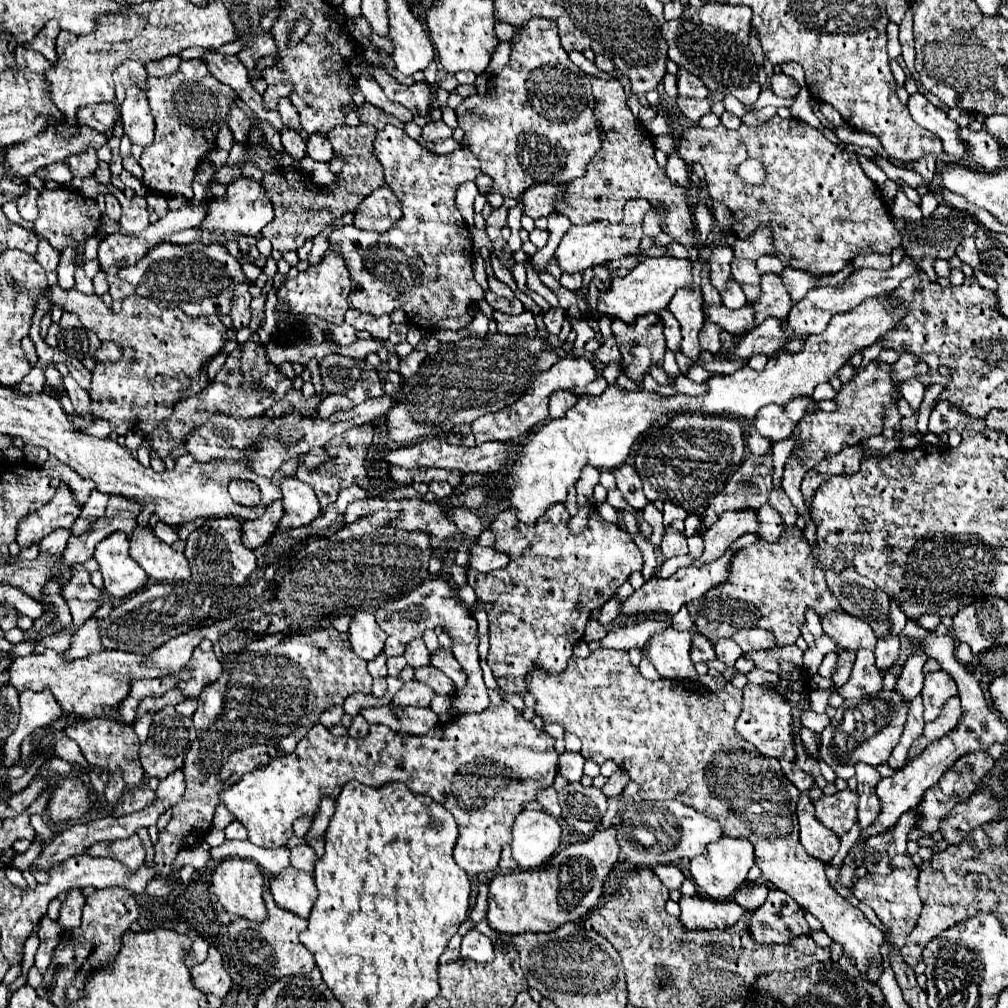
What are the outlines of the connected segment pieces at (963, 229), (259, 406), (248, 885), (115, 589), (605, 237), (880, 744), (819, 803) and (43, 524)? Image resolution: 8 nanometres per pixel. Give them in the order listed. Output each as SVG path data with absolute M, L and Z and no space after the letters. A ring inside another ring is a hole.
M940 204L940 206L934 210L932 216L922 218L922 220L918 220L918 222L908 222L908 226L904 228L904 232L900 232L900 236L902 236L902 244L900 244L900 246L904 248L906 256L912 256L912 258L920 260L922 270L934 280L934 278L936 278L936 272L934 272L934 266L932 266L934 260L938 260L938 258L940 258L940 260L952 258L956 246L958 246L966 236L970 236L970 234L976 238L976 248L978 248L980 252L984 252L984 250L988 250L988 248L992 246L990 236L982 230L980 224L976 224L976 222L972 220L972 216L970 216L968 212L960 212L960 210L956 210L956 208L948 206L948 204Z
M236 348L228 354L228 416L256 418L262 416L274 402L292 388L292 380L278 372L276 364L270 364L264 348ZM284 382L284 384L282 384Z
M222 860L212 874L212 888L222 908L238 918L262 922L266 914L260 868L250 860Z
M110 534L104 538L94 552L104 576L104 588L114 598L126 598L146 586L148 576L128 554L128 536Z
M636 198L626 202L626 210L624 210L624 220L620 224L610 224L610 222L592 222L586 226L570 226L568 232L562 236L554 258L560 266L562 272L566 274L576 274L576 272L584 272L590 266L596 264L604 264L608 260L616 260L616 258L624 258L628 254L636 254L640 238L642 238L642 216L652 208L652 204L644 198Z
M898 702L898 706L892 706L892 718L890 718L890 722L886 726L882 726L872 738L864 738L860 742L854 736L842 734L838 730L840 724L842 724L842 714L838 712L838 716L832 718L832 724L828 728L824 728L824 732L822 732L822 738L826 738L826 750L820 752L820 758L828 766L832 766L832 768L836 768L840 764L854 766L856 762L864 762L864 764L870 764L870 766L878 766L878 764L886 762L888 756L890 756L890 752L892 752L892 748L898 744L898 740L902 736L902 728L904 728L904 722L906 722L906 710L908 710L908 706L904 702Z
M850 788L840 790L832 796L822 796L812 804L816 808L816 818L838 836L844 836L858 820L856 792Z
M60 486L50 502L20 520L16 542L20 544L20 548L38 544L50 532L58 528L70 528L78 514L80 508L74 502L74 494L66 486Z

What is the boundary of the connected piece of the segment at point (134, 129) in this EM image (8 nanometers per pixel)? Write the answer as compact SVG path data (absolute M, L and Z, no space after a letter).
M140 86L126 88L126 100L122 102L122 124L124 134L130 136L132 144L142 148L150 146L154 140L154 118L150 116L150 106L146 92Z

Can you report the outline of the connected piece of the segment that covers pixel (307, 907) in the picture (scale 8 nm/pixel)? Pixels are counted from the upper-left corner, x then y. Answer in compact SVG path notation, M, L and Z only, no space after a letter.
M296 868L282 870L270 884L270 892L276 904L284 910L298 914L300 918L308 918L314 900L318 898L318 890L312 874L300 872Z

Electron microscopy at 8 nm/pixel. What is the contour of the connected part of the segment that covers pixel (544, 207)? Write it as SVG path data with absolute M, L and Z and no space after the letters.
M540 184L540 186L530 186L520 202L522 202L522 212L530 218L542 218L554 212L554 204L562 198L564 186L554 186L554 184Z

